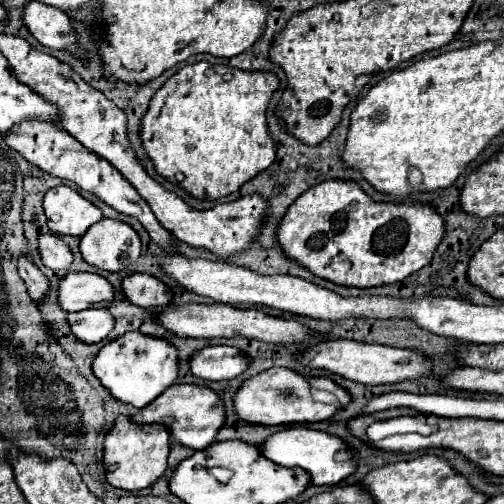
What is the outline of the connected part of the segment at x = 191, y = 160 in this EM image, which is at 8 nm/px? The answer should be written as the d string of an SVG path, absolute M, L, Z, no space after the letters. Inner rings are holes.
M210 62L188 64L178 70L154 96L146 116L142 118L142 146L152 158L156 172L170 182L180 184L196 198L224 198L236 192L244 182L266 170L276 156L276 140L272 140L266 124L266 108L280 80L272 72L246 72L230 66L214 66Z

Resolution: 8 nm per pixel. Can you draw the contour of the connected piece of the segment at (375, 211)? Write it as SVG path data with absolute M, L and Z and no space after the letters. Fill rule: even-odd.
M326 180L316 188L310 188L288 208L280 222L276 238L288 258L308 268L312 274L344 286L382 286L400 282L422 266L430 264L436 244L444 238L444 220L436 216L428 204L396 204L396 202L374 202L356 182L352 180Z

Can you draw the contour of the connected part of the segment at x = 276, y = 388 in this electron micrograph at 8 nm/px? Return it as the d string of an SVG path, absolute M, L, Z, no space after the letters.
M270 368L248 378L234 396L236 414L250 424L306 424L334 416L336 410L348 406L352 396L346 388L328 376L302 376L288 368Z

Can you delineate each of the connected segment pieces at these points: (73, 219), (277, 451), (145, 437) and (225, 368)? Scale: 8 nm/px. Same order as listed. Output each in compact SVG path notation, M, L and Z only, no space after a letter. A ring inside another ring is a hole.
M68 186L50 188L50 192L46 192L44 212L48 218L48 228L54 234L70 234L78 238L84 236L92 224L104 218L92 202Z
M286 428L282 432L276 432L274 436L270 436L264 446L260 448L264 452L264 456L280 466L298 466L304 468L306 472L310 472L312 484L324 486L324 484L338 484L344 478L348 478L350 474L356 472L356 464L354 462L336 462L334 454L338 450L342 450L346 446L346 442L342 442L338 436L332 436L328 432L318 432L318 430L310 430L310 428Z
M120 414L114 428L110 430L106 442L104 442L104 464L106 466L114 466L112 472L106 474L106 480L116 486L116 488L122 488L122 490L142 490L142 488L148 488L150 484L154 484L168 468L168 454L170 454L170 432L162 426L162 424L136 424L132 420L132 416L128 414Z
M206 346L190 360L190 370L202 380L232 380L250 366L250 358L234 346Z

